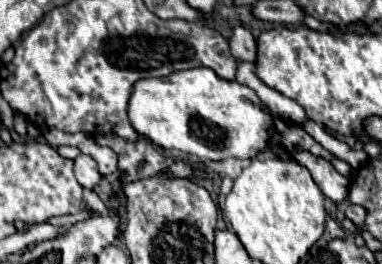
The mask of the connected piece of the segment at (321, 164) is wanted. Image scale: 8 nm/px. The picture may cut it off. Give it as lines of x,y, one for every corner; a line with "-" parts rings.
300,152
296,160
310,170
310,174
314,176
314,182
320,186
324,196
328,196
332,202
340,204
342,200
348,198
350,180
338,174
328,160
316,160
316,156
308,156
308,152

